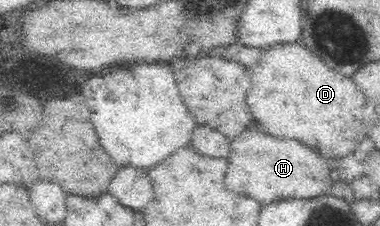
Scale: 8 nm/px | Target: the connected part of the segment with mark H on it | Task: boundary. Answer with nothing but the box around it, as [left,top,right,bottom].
[225,124,333,204]

